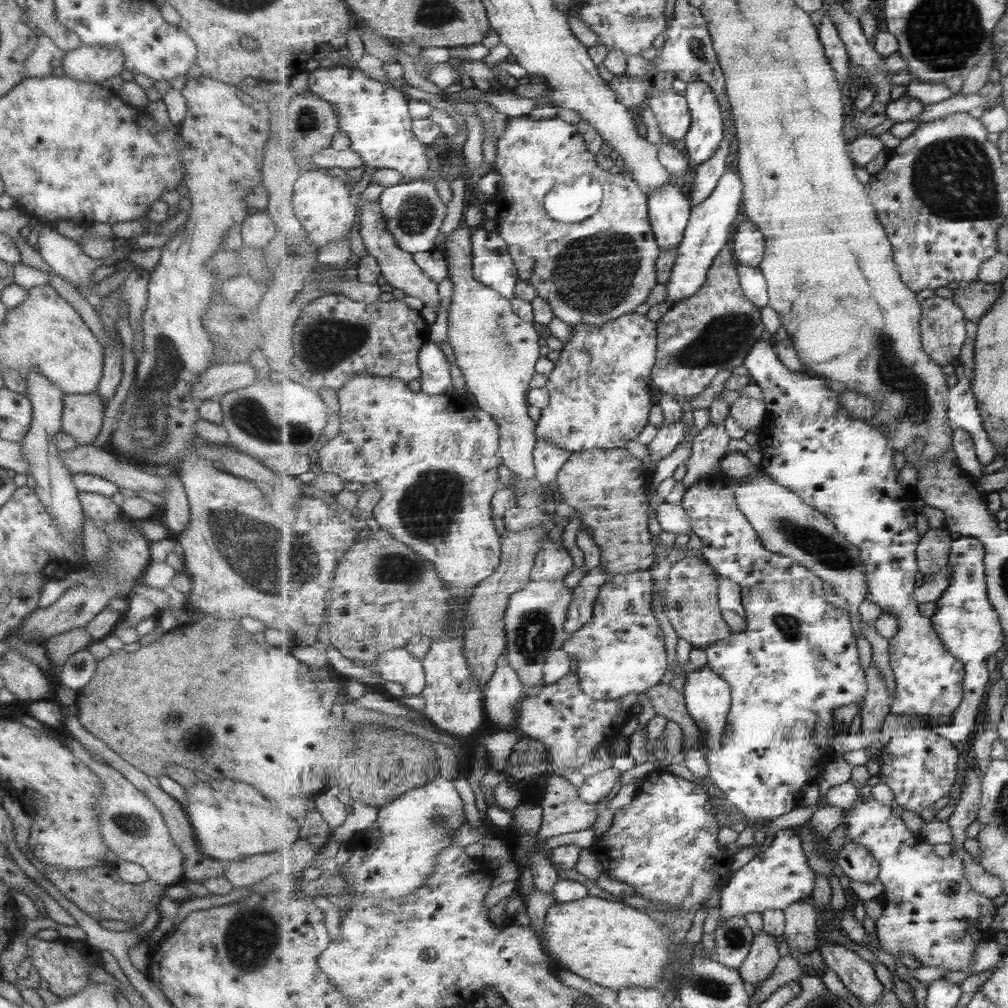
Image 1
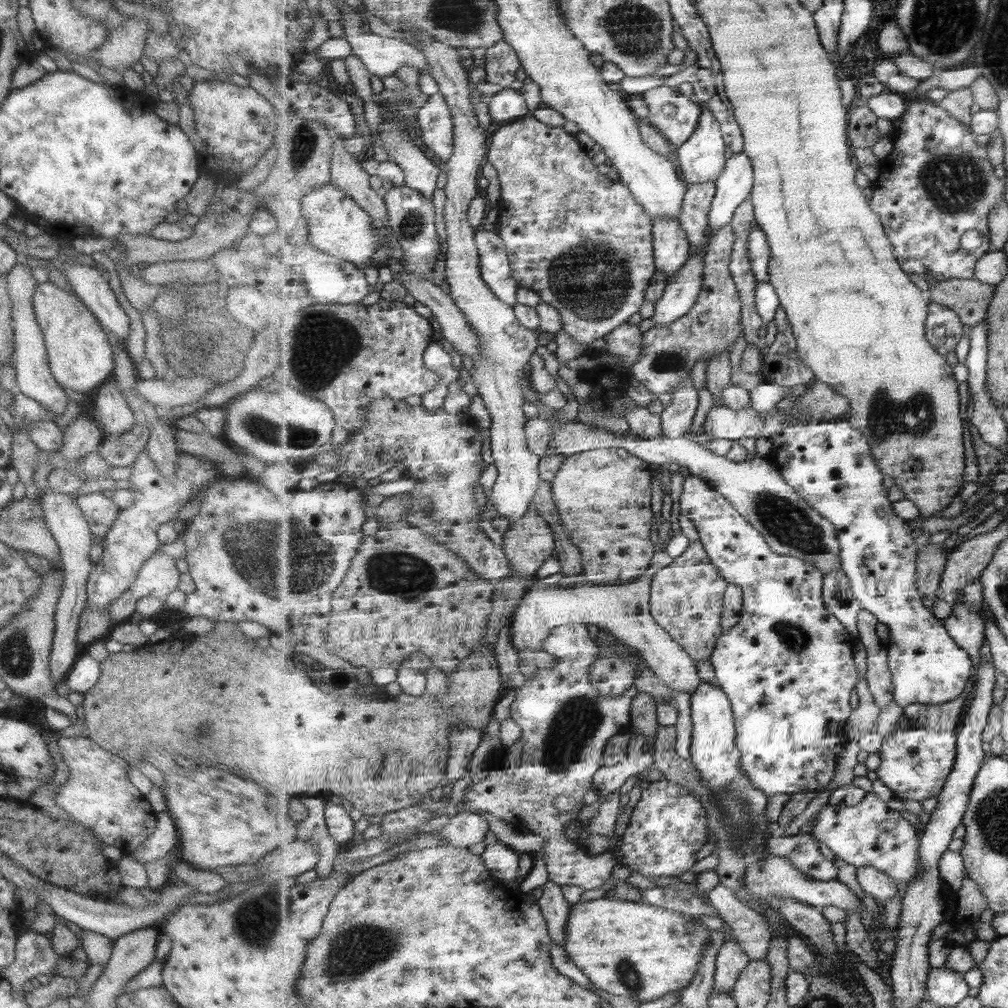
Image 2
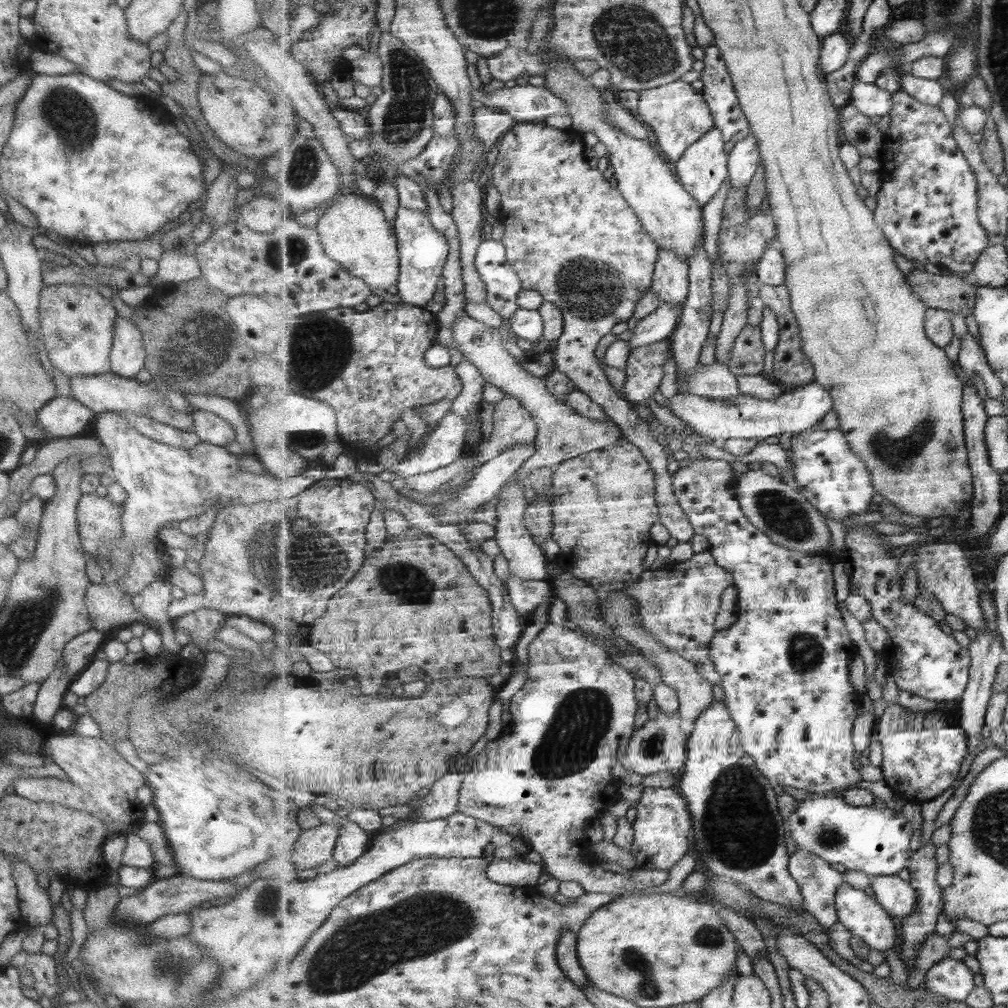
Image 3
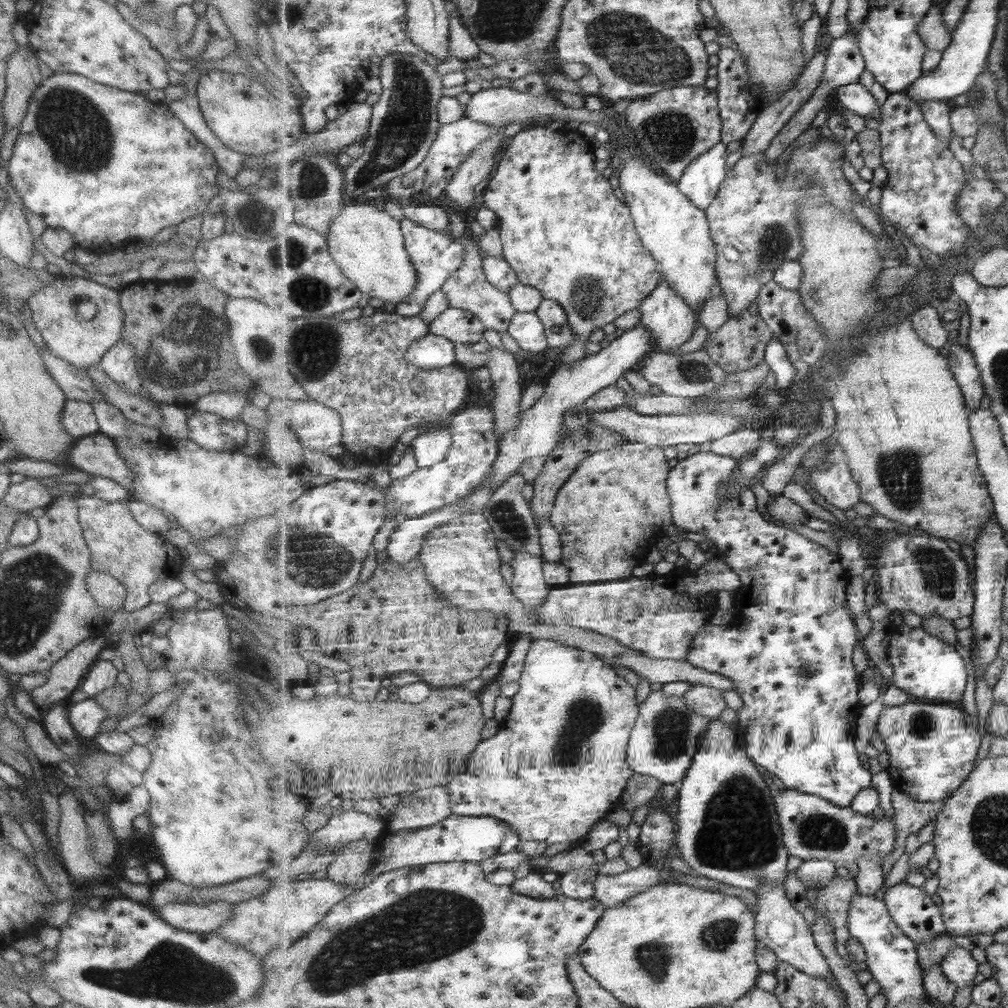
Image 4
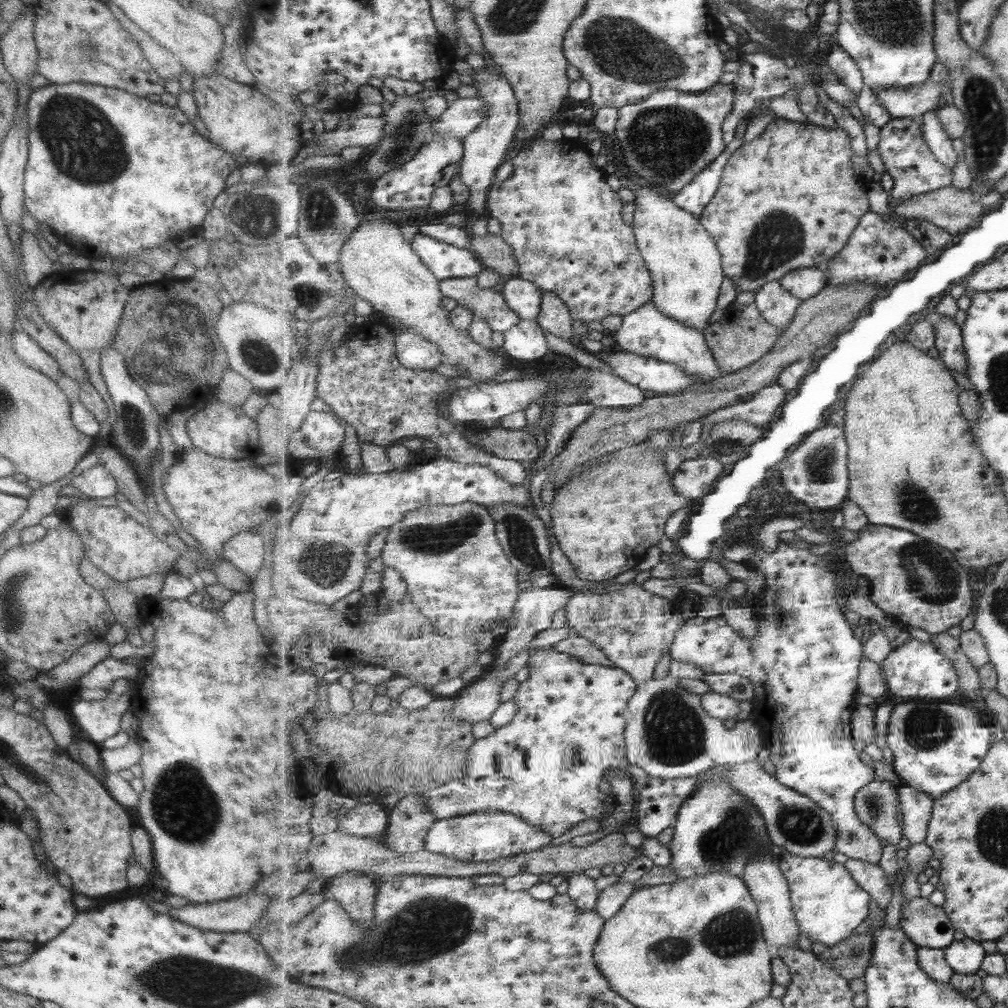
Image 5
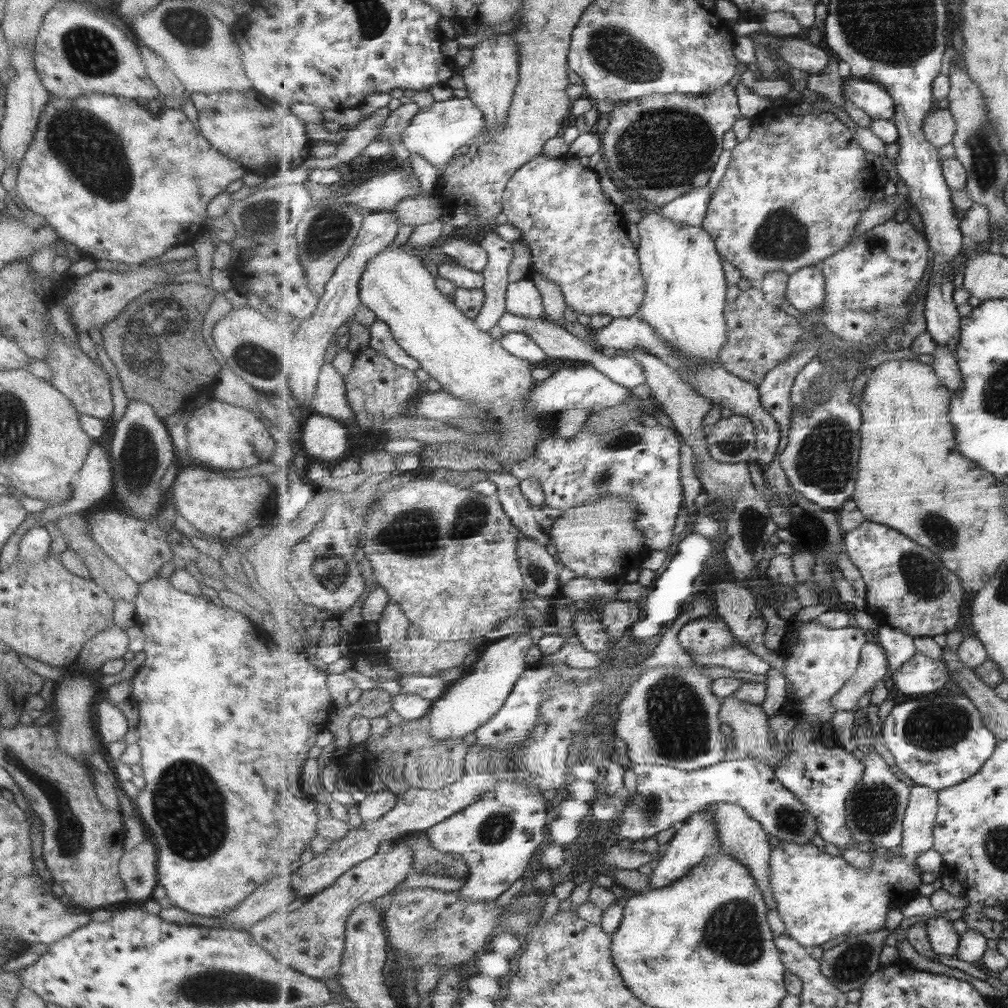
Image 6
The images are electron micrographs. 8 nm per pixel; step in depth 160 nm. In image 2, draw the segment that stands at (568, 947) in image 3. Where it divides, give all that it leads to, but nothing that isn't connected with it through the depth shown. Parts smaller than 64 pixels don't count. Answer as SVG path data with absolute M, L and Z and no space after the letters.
M548 880L542 885L544 891L540 899L543 917L547 920L552 942L565 948L567 922L571 916L571 904L566 900L562 887Z

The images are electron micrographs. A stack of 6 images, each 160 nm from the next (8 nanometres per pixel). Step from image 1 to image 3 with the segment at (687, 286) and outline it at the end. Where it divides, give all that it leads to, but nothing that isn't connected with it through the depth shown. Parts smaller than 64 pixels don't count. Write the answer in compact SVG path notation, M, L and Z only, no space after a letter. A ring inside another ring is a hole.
M752 134L734 145L728 162L729 191L748 187L757 174L762 158L757 139ZM663 303L655 312L638 321L633 335L627 340L630 354L635 347L671 339L678 327L682 309L673 303Z

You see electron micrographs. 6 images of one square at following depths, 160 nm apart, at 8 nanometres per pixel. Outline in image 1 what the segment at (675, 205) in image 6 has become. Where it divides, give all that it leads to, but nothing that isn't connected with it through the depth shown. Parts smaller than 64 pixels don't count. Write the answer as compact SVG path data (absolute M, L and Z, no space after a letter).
M701 79L688 83L683 94L686 95L692 114L692 125L687 136L684 138L684 144L688 151L688 158L692 162L693 166L697 168L697 166L706 163L714 156L716 150L724 139L725 127L723 110L720 102L718 101L718 96L711 88L711 85Z

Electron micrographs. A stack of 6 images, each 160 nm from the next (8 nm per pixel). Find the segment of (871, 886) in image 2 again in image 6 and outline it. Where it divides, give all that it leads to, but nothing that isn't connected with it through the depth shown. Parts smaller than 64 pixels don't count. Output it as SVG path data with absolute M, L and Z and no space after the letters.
M943 916L927 918L926 920L929 941L931 941L936 954L958 958L961 935L953 930L953 922L950 922L947 917L943 918Z

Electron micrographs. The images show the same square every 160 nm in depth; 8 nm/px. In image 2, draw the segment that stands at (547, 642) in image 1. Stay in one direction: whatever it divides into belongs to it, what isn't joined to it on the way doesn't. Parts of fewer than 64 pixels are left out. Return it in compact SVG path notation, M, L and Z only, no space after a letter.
M658 551L650 569L635 581L618 585L595 585L582 583L562 588L558 585L533 583L528 593L521 599L512 616L510 629L514 647L521 650L543 650L546 638L555 632L557 627L569 623L594 624L599 629L617 636L626 645L635 647L646 660L649 668L667 684L671 690L692 696L703 684L697 675L695 660L672 638L670 632L662 627L651 613L651 582L654 574L669 566L675 558L665 551Z

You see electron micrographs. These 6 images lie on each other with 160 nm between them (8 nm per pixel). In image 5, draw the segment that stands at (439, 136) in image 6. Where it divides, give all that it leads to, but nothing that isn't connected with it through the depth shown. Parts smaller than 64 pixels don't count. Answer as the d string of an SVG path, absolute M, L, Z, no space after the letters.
M479 97L457 98L450 101L448 111L435 120L434 134L463 139L474 133L488 117L488 104Z

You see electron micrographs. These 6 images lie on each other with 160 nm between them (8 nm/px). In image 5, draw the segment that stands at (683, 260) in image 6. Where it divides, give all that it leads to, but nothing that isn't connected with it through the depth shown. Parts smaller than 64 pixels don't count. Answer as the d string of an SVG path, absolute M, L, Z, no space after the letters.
M655 186L640 187L635 192L634 233L638 247L646 258L654 276L655 294L652 299L664 313L673 318L697 327L704 332L708 328L711 314L718 308L719 290L726 274L722 267L722 254L715 237L703 226L700 218L679 208L674 197L668 196L665 190Z

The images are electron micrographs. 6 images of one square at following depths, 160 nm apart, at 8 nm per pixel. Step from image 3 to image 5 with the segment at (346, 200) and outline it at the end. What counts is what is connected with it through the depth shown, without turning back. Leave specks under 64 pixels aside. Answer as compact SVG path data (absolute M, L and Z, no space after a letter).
M378 212L367 214L344 242L343 248L340 250L339 263L350 288L359 297L370 302L374 313L382 313L382 317L391 316L391 318L399 319L411 328L407 331L423 335L426 339L437 343L444 352L444 363L458 366L458 376L474 378L477 381L475 384L480 385L481 383L491 383L495 374L499 374L501 370L507 368L507 358L501 348L485 348L475 342L469 332L461 332L450 325L450 312L445 311L441 305L441 298L443 298L440 289L441 281L415 252L412 243L405 240L400 222L383 218L383 215Z

